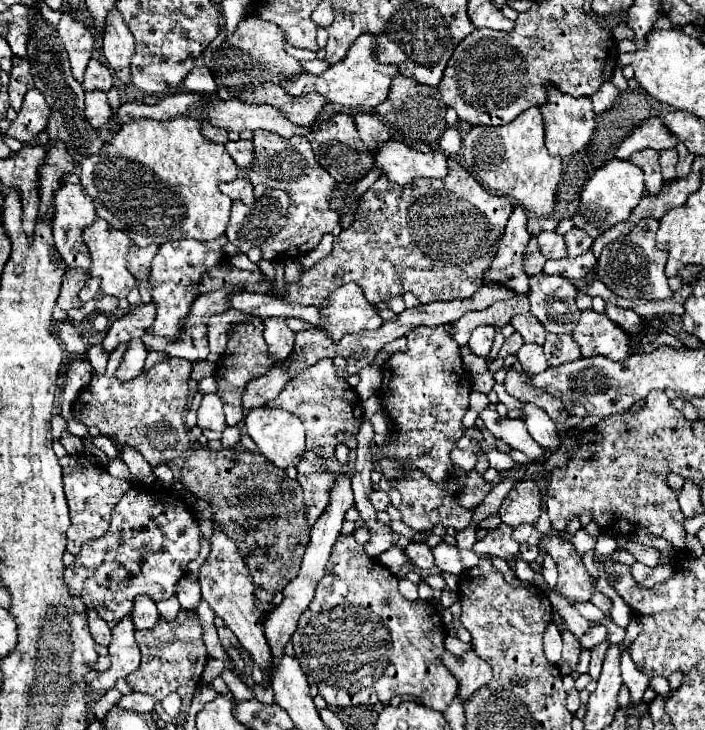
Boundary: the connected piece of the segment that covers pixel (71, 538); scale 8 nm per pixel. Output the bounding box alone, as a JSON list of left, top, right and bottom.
[60,455,130,551]

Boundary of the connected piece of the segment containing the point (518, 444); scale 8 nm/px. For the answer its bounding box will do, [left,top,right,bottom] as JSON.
[480,409,546,461]

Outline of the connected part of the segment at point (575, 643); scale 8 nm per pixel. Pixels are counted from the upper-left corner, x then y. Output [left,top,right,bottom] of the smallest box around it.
[558,635,580,675]

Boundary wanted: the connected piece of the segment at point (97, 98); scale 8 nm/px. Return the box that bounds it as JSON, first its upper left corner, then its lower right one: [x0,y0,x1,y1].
[86,91,112,129]

